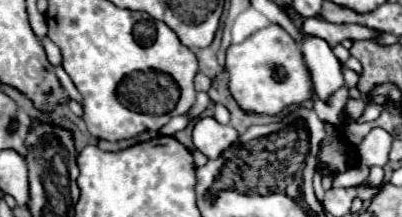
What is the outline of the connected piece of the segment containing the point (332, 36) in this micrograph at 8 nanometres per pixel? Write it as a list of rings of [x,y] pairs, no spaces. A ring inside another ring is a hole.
[[[306,18],[302,28],[308,34],[314,34],[314,36],[324,38],[330,46],[342,42],[344,38],[370,40],[370,38],[374,38],[374,36],[380,34],[380,32],[368,30],[364,26],[358,26],[358,24],[330,24],[330,22],[322,22],[322,20],[316,20],[316,18]]]

